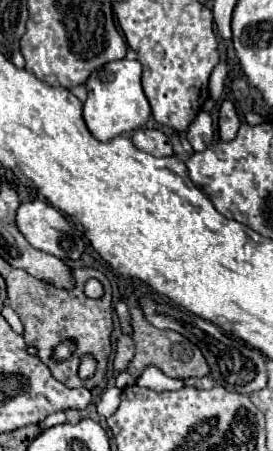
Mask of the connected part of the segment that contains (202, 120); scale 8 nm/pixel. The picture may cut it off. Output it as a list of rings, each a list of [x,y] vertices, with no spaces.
[[[199,113],[187,131],[187,139],[193,151],[203,151],[213,141],[213,125],[209,113]]]

